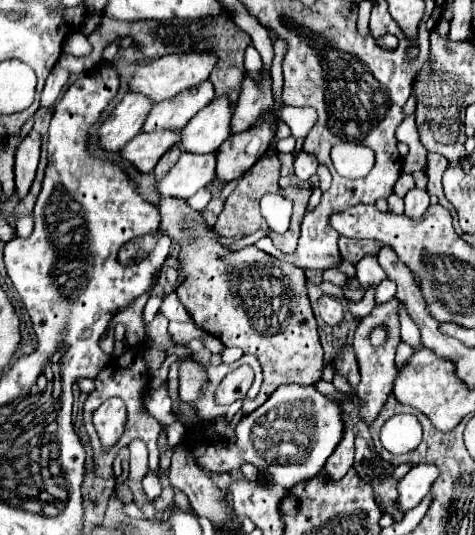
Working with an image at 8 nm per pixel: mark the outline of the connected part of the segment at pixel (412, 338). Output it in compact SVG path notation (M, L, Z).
M399 304L399 318L401 318L401 340L407 342L409 346L413 348L423 348L423 342L421 342L421 334L419 334L419 328L417 324L409 318L409 314L405 312L403 304Z

